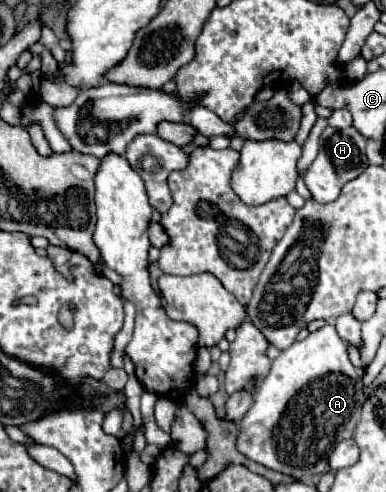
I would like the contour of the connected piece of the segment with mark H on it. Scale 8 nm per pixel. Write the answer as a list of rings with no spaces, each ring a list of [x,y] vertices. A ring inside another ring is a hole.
[[[327,127],[321,135],[319,155],[309,165],[309,169],[305,169],[303,179],[305,179],[305,185],[311,191],[311,197],[327,203],[327,201],[333,201],[335,197],[339,197],[341,187],[347,181],[361,175],[367,165],[369,165],[369,161],[367,161],[367,155],[365,155],[365,137],[355,127],[347,127],[347,129]]]

